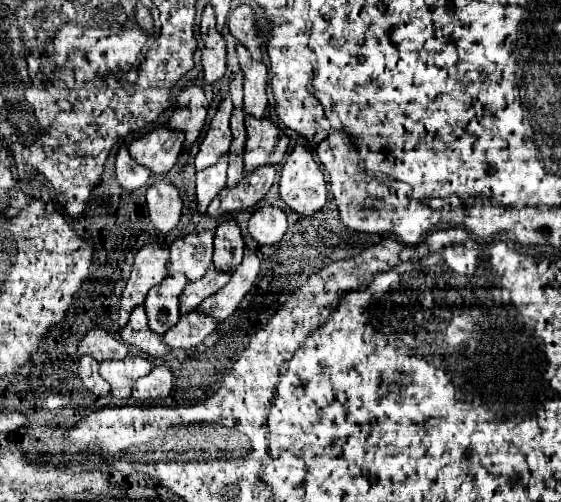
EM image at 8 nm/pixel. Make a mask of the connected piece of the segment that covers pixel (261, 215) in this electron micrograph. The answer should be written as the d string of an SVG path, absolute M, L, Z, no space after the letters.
M260 208L252 214L248 222L248 234L260 244L260 246L272 246L282 240L286 232L286 214L280 208Z

